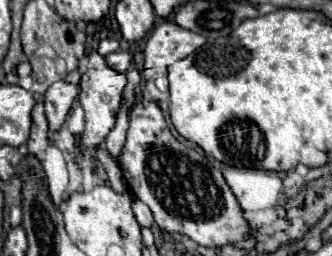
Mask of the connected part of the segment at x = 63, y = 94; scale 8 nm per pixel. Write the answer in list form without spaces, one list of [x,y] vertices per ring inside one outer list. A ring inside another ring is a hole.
[[[63,80],[55,82],[45,92],[45,116],[47,116],[51,132],[57,132],[63,126],[63,122],[65,122],[65,118],[67,118],[67,114],[71,110],[71,104],[77,98],[77,94],[79,94],[77,86],[67,84]]]

